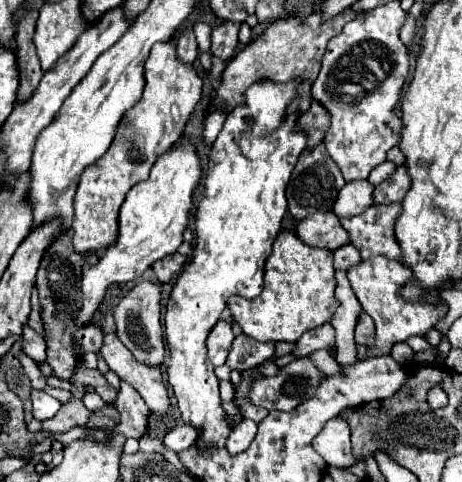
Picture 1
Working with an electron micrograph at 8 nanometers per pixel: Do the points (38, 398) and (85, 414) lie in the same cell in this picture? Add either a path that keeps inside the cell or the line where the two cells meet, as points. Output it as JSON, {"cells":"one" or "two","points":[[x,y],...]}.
{"cells":"two","points":[[42,421],[48,420],[49,418],[55,416],[55,414],[57,414],[57,412],[59,411],[59,408],[61,408],[62,404]]}

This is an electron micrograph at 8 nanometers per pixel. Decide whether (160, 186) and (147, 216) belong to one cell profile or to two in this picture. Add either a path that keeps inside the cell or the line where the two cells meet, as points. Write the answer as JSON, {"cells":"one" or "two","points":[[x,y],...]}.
{"cells":"one","points":[[147,215]]}

